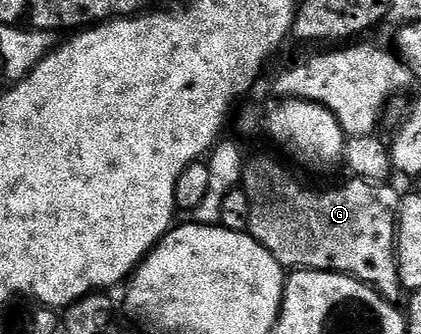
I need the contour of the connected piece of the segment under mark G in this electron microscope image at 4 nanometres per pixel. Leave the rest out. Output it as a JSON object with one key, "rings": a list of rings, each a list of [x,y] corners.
{"rings":[[[252,160],[247,161],[242,187],[244,193],[250,198],[250,226],[248,227],[248,235],[255,238],[259,244],[266,246],[266,250],[270,250],[270,254],[274,254],[274,258],[284,267],[285,270],[307,270],[310,272],[340,272],[343,276],[353,276],[356,280],[361,280],[364,284],[368,284],[379,294],[385,296],[387,300],[399,301],[400,292],[402,293],[402,285],[400,283],[400,262],[396,258],[396,229],[398,227],[398,213],[400,211],[401,193],[396,193],[391,188],[391,183],[372,184],[368,180],[349,179],[349,184],[340,184],[337,188],[324,188],[319,192],[316,188],[307,188],[304,184],[299,184],[282,165],[276,160]]]}

